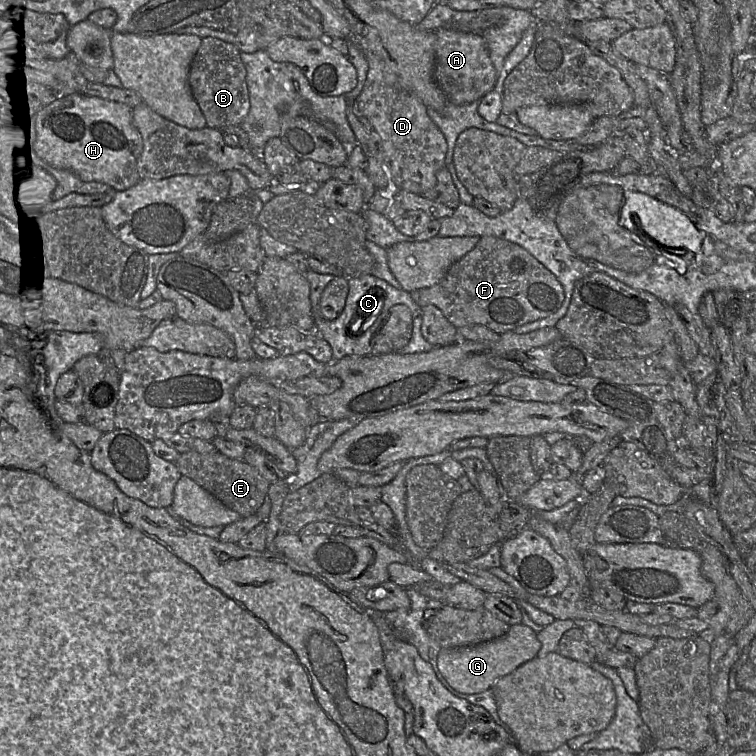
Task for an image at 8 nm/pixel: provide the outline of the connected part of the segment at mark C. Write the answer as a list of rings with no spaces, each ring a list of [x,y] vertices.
[[[311,270],[303,275],[305,275],[305,278],[310,283],[310,299],[315,331],[330,344],[334,361],[349,355],[370,355],[371,339],[383,327],[389,315],[390,308],[395,304],[407,305],[413,315],[412,337],[409,343],[399,350],[398,353],[412,354],[427,352],[434,348],[422,334],[422,308],[418,305],[412,293],[402,288],[395,288],[387,281],[373,274],[348,278],[349,291],[344,309],[336,319],[327,320],[322,316],[320,311],[320,298],[325,287],[333,281],[336,276],[333,274],[320,274]]]

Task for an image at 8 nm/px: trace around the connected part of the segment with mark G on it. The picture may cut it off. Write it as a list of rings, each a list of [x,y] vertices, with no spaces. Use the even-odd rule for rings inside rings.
[[[524,624],[510,626],[502,637],[452,649],[441,649],[437,667],[449,685],[462,694],[477,694],[490,689],[501,677],[513,672],[520,665],[534,659],[541,648],[537,633]]]

